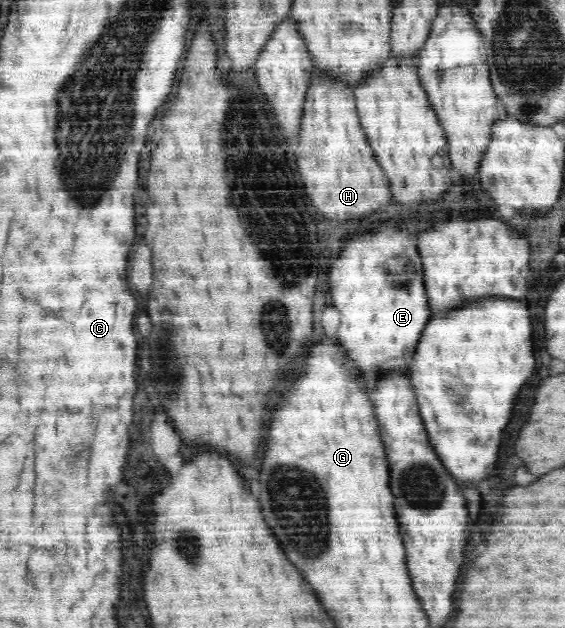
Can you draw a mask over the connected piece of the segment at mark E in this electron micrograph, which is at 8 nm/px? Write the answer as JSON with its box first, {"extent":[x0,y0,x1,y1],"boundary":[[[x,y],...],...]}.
{"extent":[330,226,430,390],"boundary":[[[382,226],[350,238],[330,268],[330,296],[340,310],[342,322],[336,332],[342,348],[348,352],[359,378],[370,390],[376,388],[376,374],[406,370],[413,364],[413,354],[430,316],[422,261],[416,238],[394,226]]]}

